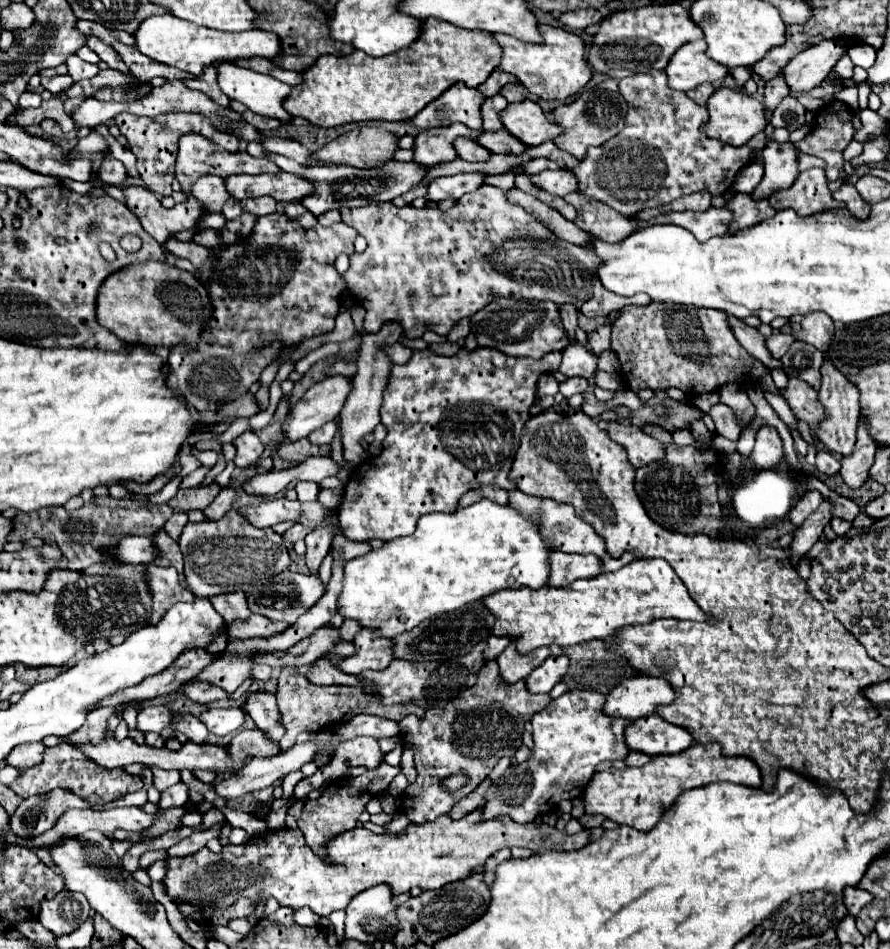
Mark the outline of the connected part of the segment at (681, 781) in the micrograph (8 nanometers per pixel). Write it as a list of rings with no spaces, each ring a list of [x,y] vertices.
[[[718,743],[692,745],[686,751],[674,755],[654,755],[652,761],[644,767],[626,767],[624,771],[610,769],[594,773],[582,795],[584,813],[604,815],[610,821],[618,825],[628,825],[636,831],[650,831],[658,823],[664,809],[668,809],[682,791],[702,787],[714,781],[760,787],[760,771],[756,771],[756,765],[752,765],[750,759],[720,755]]]

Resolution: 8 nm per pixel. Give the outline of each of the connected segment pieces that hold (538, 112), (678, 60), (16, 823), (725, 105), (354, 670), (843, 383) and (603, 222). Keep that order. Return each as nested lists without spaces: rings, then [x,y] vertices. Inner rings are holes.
[[[528,99],[522,103],[510,103],[500,111],[500,121],[504,129],[526,147],[536,147],[548,139],[556,139],[560,133],[560,127],[546,117],[542,107]]]
[[[692,41],[672,55],[666,73],[672,89],[690,91],[702,83],[714,83],[726,77],[728,69],[706,55],[706,41]]]
[[[54,789],[46,795],[28,797],[10,817],[12,833],[18,837],[38,837],[44,831],[52,829],[52,823],[56,823],[56,819],[72,807],[88,807],[88,803],[64,789]]]
[[[718,89],[708,101],[708,113],[710,121],[702,127],[704,133],[708,133],[712,139],[718,139],[722,143],[740,147],[748,143],[756,133],[766,129],[766,117],[764,117],[764,105],[756,101],[754,97],[746,95],[744,91],[734,91],[734,89]]]
[[[360,631],[352,643],[356,651],[338,661],[338,667],[348,675],[358,675],[364,669],[380,671],[392,661],[392,641],[374,637],[374,631]]]
[[[824,361],[824,367],[822,367],[822,387],[818,391],[818,399],[824,405],[826,419],[816,427],[816,431],[814,431],[816,439],[822,441],[828,451],[838,451],[844,457],[848,457],[854,451],[856,429],[858,429],[858,419],[860,419],[858,391],[848,383],[846,375],[840,375],[840,371],[836,371],[832,367],[832,363],[828,363],[828,361]]]
[[[568,193],[568,195],[564,195],[564,201],[574,205],[578,211],[574,223],[582,231],[596,235],[596,239],[600,239],[600,241],[620,243],[628,235],[634,233],[632,223],[628,223],[626,215],[620,215],[618,211],[614,211],[612,207],[608,207],[596,199],[588,199],[580,193]]]

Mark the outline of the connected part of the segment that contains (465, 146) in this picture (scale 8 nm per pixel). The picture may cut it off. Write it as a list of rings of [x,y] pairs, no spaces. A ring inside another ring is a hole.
[[[458,137],[458,139],[454,139],[454,147],[456,147],[458,157],[464,159],[464,161],[486,161],[490,157],[490,151],[484,149],[484,147],[480,147],[472,139]]]

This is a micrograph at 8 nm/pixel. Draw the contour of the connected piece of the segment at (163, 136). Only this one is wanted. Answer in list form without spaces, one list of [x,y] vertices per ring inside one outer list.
[[[118,113],[118,115],[114,115],[114,123],[118,125],[120,133],[128,139],[130,151],[138,157],[138,173],[140,173],[142,183],[158,195],[172,195],[176,145],[178,145],[180,135],[184,135],[188,131],[196,131],[196,133],[204,135],[206,139],[222,145],[230,153],[236,153],[238,143],[240,143],[234,135],[220,135],[220,131],[216,131],[212,127],[212,123],[208,123],[208,119],[204,119],[204,115],[170,113],[170,115],[158,115],[158,117],[138,117],[138,115],[130,115],[130,113]]]

